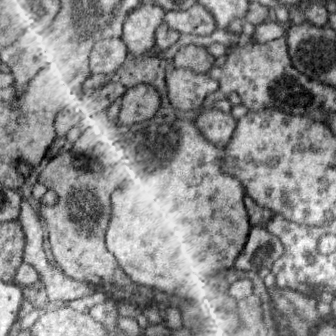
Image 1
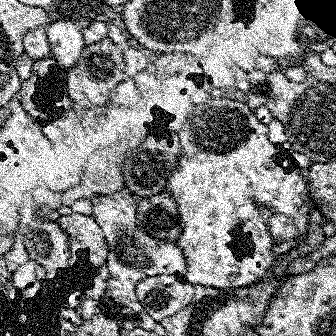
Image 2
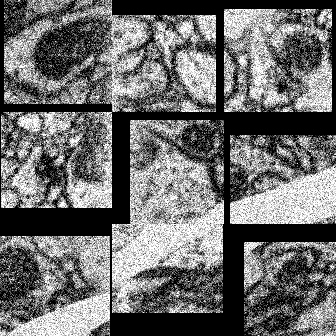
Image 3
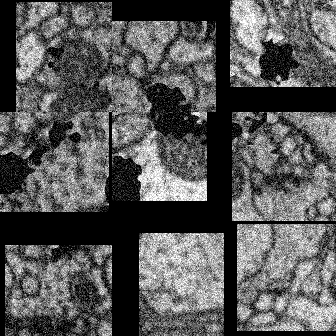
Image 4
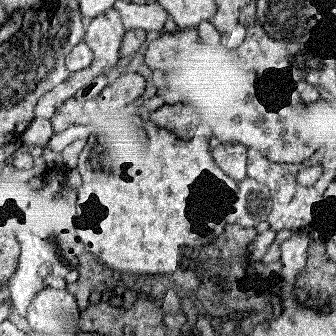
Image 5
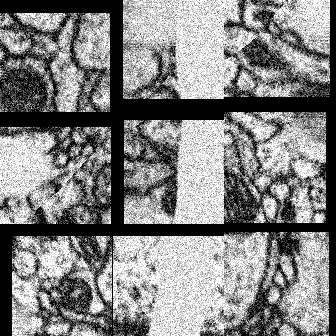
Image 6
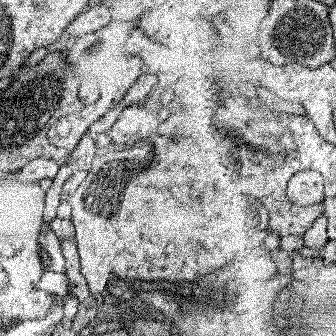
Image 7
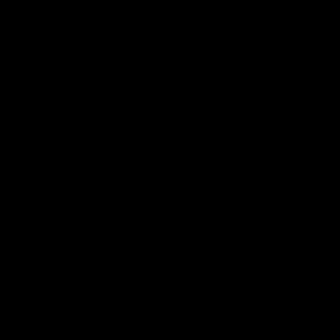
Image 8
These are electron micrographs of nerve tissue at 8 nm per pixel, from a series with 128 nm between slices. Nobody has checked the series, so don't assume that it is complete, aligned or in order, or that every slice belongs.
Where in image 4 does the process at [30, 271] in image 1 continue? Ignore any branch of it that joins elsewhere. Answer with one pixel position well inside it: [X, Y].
[330, 266]

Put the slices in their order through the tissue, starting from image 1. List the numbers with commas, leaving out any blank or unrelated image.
1, 4, 5, 7, 6, 3, 2

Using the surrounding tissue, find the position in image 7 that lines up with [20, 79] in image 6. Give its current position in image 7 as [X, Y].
[299, 17]

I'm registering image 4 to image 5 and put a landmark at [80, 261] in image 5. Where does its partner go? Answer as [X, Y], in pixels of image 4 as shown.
[264, 285]

